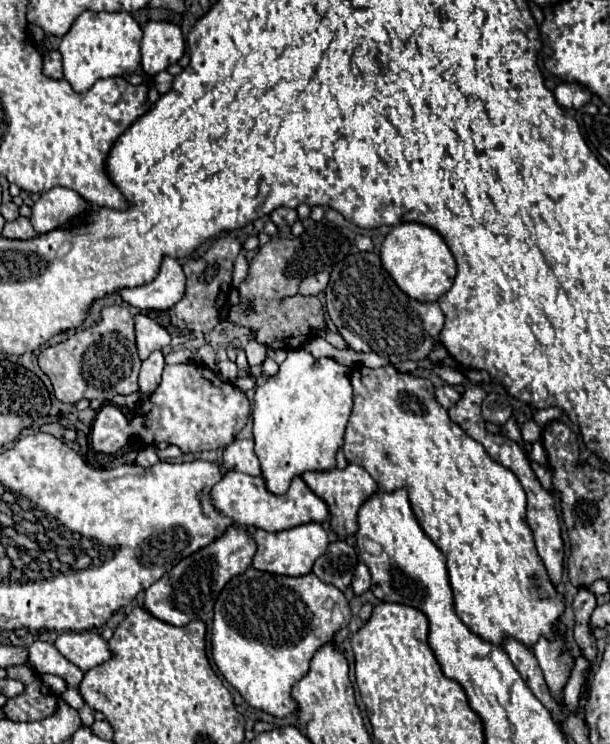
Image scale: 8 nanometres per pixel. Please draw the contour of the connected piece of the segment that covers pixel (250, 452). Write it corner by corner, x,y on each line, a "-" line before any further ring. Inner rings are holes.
236,438
224,448
222,466
226,470
240,470
250,476
260,476
260,462
254,454
254,440

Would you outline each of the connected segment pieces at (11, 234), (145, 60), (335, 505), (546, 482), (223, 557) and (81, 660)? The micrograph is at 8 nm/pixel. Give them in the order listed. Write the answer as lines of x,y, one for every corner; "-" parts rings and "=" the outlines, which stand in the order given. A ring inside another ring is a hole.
20,216
20,218
16,218
16,220
12,220
12,222
6,222
6,224
4,224
2,236
4,236
4,238
18,238
18,240
26,240
26,238
34,238
34,236
36,236
36,232
34,232
34,228
32,228
30,220
28,220
28,218
24,218
24,216
=
148,22
142,38
142,68
154,76
176,64
184,54
184,36
180,26
172,22
=
348,464
344,470
330,470
330,472
306,472
302,474
302,480
308,484
308,488
326,502
330,510
330,528
340,536
352,536
358,530
358,510
360,506
378,490
378,484
374,478
358,464
=
532,462
532,468
534,468
540,484
544,486
544,490
550,492
550,488
552,488
552,472
550,472
550,468
548,468
548,466
540,466
540,464
536,464
536,462
=
236,524
226,528
226,532
218,540
180,560
168,574
164,574
158,582
154,582
146,590
144,608
158,620
168,622
172,626
186,626
190,620
202,620
202,618
210,620
218,594
234,576
242,574
252,564
254,552
256,544
252,540
250,530
=
66,632
66,634
60,634
56,638
54,646
66,660
76,664
82,672
88,672
90,668
112,658
108,644
96,632

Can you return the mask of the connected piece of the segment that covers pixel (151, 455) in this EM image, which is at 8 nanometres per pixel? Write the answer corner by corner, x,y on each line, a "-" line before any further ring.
150,444
150,446
142,446
142,450
138,452
138,460
136,460
140,466
144,466
144,468
148,468
148,466
154,466
156,462
160,462
160,458
158,458
158,448
154,446
154,444

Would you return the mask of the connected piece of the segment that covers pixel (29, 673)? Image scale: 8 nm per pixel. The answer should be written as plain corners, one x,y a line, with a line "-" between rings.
30,666
8,668
8,678
16,678
26,684
24,694
8,700
6,706
2,708
10,720
16,722
42,720
56,712
56,704
58,704
56,694
52,694
50,688
42,684
40,676

